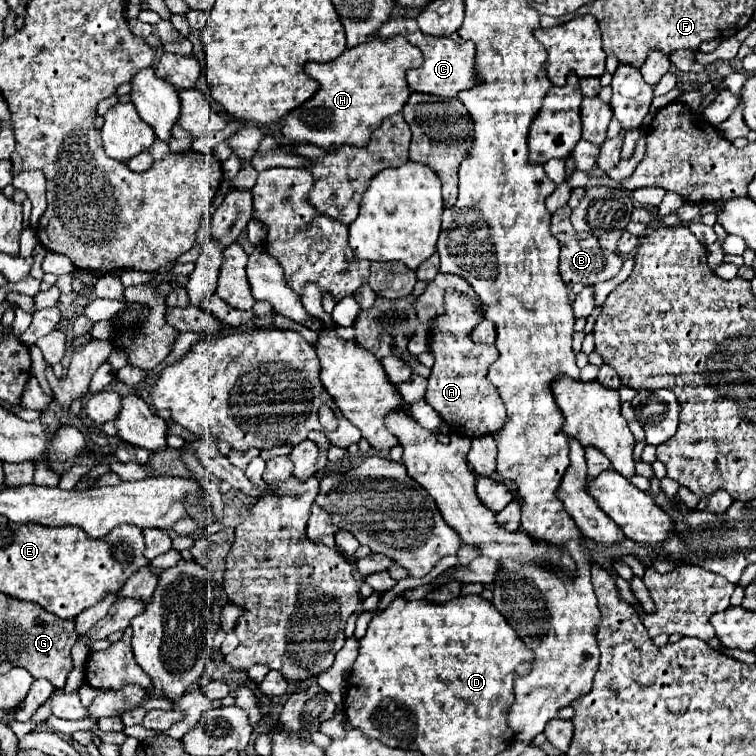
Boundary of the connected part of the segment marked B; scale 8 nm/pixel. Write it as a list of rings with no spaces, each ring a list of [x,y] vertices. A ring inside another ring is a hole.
[[[565,210],[565,212],[559,214],[559,216],[553,214],[553,218],[551,218],[551,232],[561,242],[559,272],[561,272],[563,282],[567,282],[567,284],[575,284],[575,282],[581,282],[581,284],[597,284],[597,282],[603,282],[603,280],[609,280],[609,278],[617,276],[619,270],[621,270],[621,266],[623,266],[623,258],[617,252],[613,254],[609,250],[603,250],[597,236],[581,234],[577,230],[573,230],[573,226],[569,222],[569,210]]]

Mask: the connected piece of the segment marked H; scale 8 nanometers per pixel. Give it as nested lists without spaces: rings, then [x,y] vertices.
[[[401,36],[391,40],[373,38],[361,46],[345,50],[339,58],[325,64],[309,62],[305,72],[319,82],[319,90],[313,98],[283,118],[281,136],[289,142],[313,144],[327,152],[333,152],[339,146],[365,146],[371,132],[381,124],[383,118],[401,112],[411,94],[405,72],[421,64],[421,50]]]

